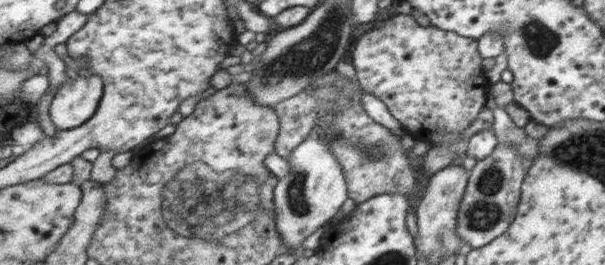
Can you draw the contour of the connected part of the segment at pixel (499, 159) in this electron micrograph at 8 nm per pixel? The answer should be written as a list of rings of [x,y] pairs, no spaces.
[[[500,143],[488,157],[478,158],[469,170],[467,191],[456,219],[456,231],[471,249],[481,248],[506,231],[516,213],[527,165],[526,159],[517,155],[511,145]]]

